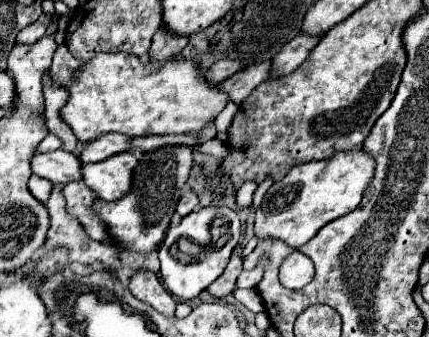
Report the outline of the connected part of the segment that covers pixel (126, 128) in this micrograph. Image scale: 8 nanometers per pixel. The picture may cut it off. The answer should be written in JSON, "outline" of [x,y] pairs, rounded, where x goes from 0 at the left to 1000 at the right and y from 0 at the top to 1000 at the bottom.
{"outline":[[[145,131],[126,154],[117,220],[131,255],[145,255],[163,273],[159,303],[140,320],[140,350],[196,427],[252,392],[275,392],[289,404],[462,392],[480,368],[494,368],[517,320],[531,309],[531,291],[522,291],[522,279],[513,279],[476,237],[476,214],[457,196],[457,184],[429,172],[410,172],[410,184],[392,184],[392,196],[354,196],[354,184],[331,190],[312,160],[224,160],[210,184],[191,190],[172,178],[168,160],[159,160],[159,142]]]}

